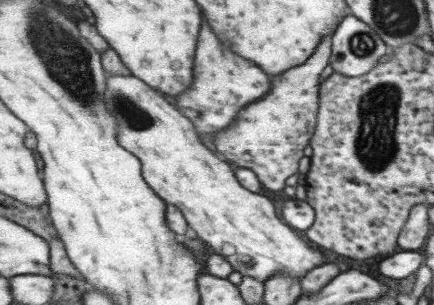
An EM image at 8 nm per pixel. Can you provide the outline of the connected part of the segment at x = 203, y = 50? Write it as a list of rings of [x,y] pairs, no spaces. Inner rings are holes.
[[[204,20],[206,28],[202,28],[202,36],[196,52],[196,68],[194,82],[184,93],[176,96],[177,107],[193,120],[200,134],[216,134],[237,122],[240,112],[246,106],[265,98],[270,91],[270,76],[254,62],[244,60],[236,52],[232,52],[224,42],[214,34],[210,24]]]

